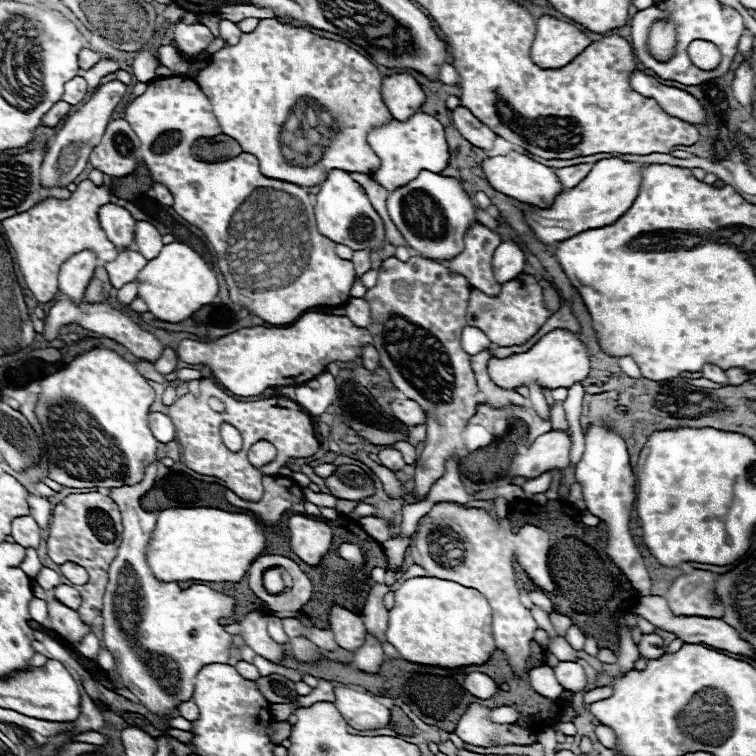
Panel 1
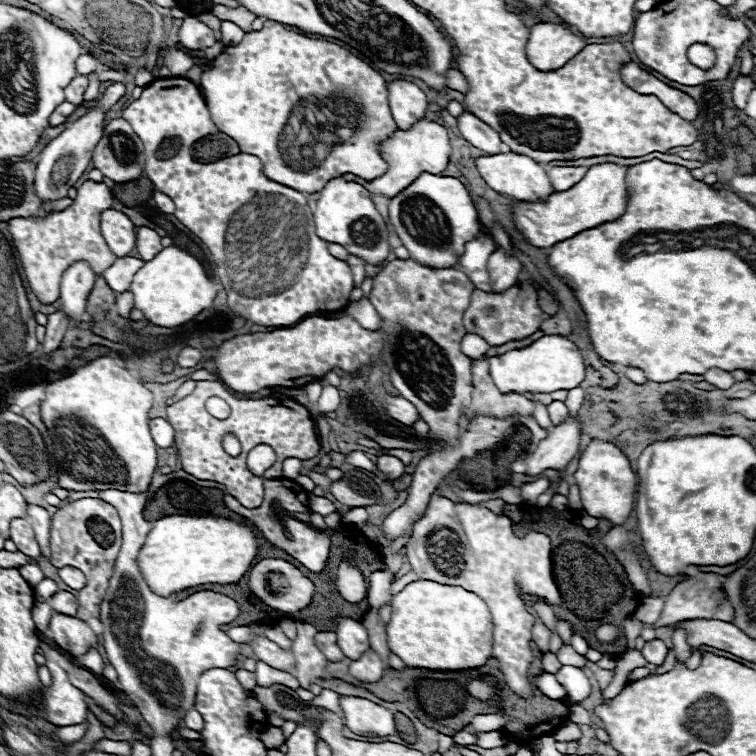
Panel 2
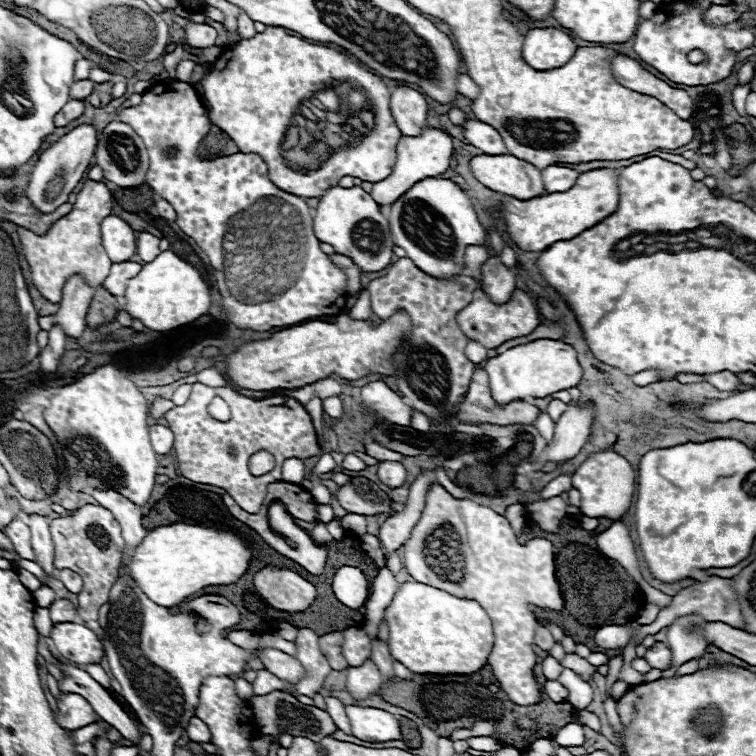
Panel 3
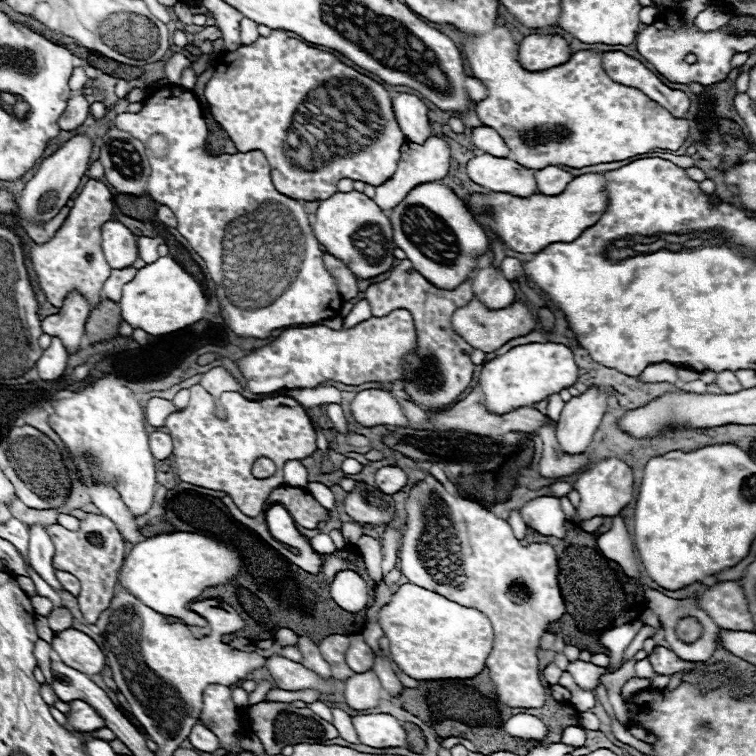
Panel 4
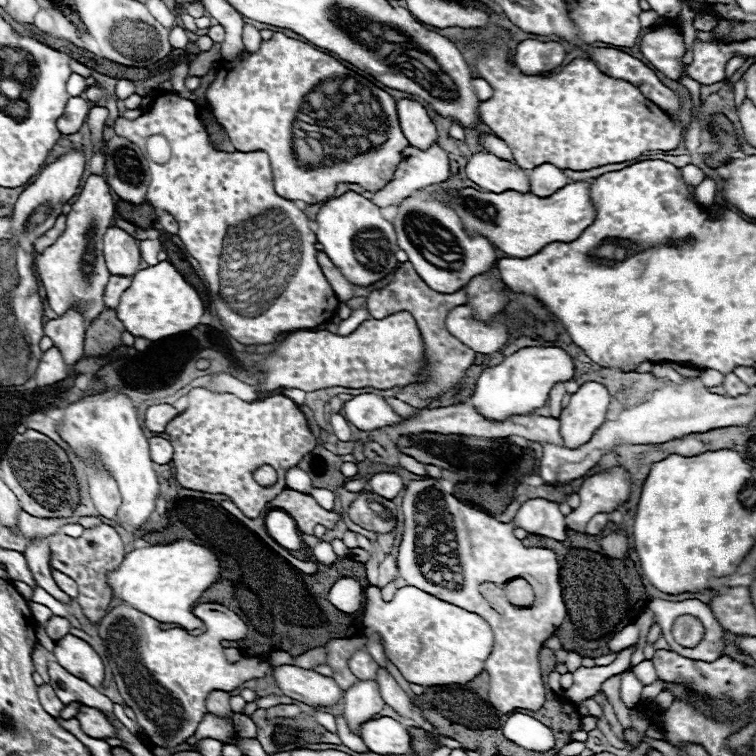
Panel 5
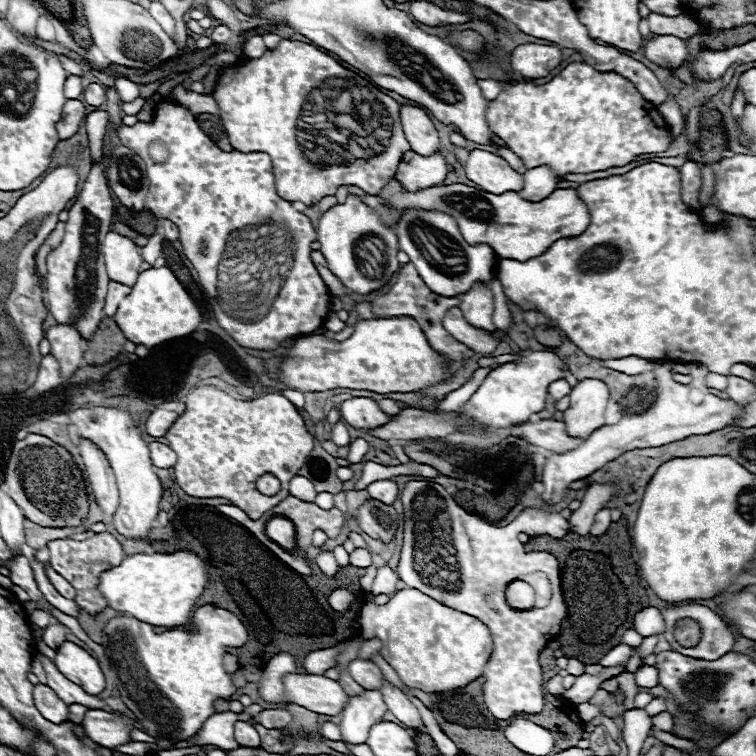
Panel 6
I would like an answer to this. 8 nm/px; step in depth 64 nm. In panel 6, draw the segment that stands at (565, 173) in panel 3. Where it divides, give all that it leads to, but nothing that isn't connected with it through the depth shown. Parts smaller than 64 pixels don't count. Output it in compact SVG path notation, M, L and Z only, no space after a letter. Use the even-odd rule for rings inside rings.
M538 166L524 172L524 188L520 190L520 196L526 200L544 200L558 188L558 178L548 166Z

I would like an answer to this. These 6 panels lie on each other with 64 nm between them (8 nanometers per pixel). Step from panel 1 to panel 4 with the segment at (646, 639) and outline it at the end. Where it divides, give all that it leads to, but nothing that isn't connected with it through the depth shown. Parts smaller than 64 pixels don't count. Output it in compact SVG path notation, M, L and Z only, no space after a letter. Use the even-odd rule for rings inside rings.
M656 646L652 650L652 654L648 656L652 668L656 670L656 674L676 674L680 670L694 670L698 668L696 662L684 662L684 660L678 660L676 654L664 646Z

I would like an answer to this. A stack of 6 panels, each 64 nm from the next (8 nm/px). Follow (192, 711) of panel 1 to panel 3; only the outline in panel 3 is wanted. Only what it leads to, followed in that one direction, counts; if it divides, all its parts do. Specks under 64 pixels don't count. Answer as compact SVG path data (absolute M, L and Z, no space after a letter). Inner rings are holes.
M192 716L190 718L190 724L186 728L190 740L194 742L210 742L210 732L208 732L208 726L198 718L198 716Z

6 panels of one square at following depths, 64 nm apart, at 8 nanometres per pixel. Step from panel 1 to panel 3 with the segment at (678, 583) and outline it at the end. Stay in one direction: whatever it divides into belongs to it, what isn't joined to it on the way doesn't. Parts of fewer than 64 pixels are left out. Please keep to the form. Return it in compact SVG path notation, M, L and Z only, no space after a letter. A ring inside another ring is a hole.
M710 576L706 582L694 582L692 586L686 586L682 590L678 590L672 596L672 602L658 614L658 620L654 624L644 624L640 628L636 644L640 644L646 634L656 634L658 630L670 626L676 618L688 616L688 614L698 614L698 616L702 616L708 622L724 622L724 624L734 626L734 628L742 628L744 626L742 614L740 614L740 604L738 604L736 594L732 590L732 580L730 578L720 578L720 576Z

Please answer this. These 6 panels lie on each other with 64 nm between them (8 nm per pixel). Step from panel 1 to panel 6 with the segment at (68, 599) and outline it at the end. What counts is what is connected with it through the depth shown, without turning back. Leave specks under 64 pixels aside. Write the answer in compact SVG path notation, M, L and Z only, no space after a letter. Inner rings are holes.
M54 622L54 624L44 628L44 642L50 648L58 648L66 640L66 634L68 634L68 628L64 624L60 624L60 622Z

